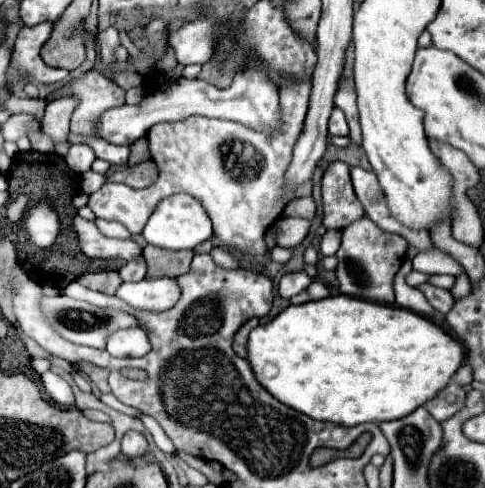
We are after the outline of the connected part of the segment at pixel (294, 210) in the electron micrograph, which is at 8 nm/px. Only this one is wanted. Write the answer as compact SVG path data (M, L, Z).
M312 196L298 198L298 200L292 200L292 204L286 208L286 214L288 216L298 216L298 218L312 220L314 214L316 214L316 204L314 204Z

